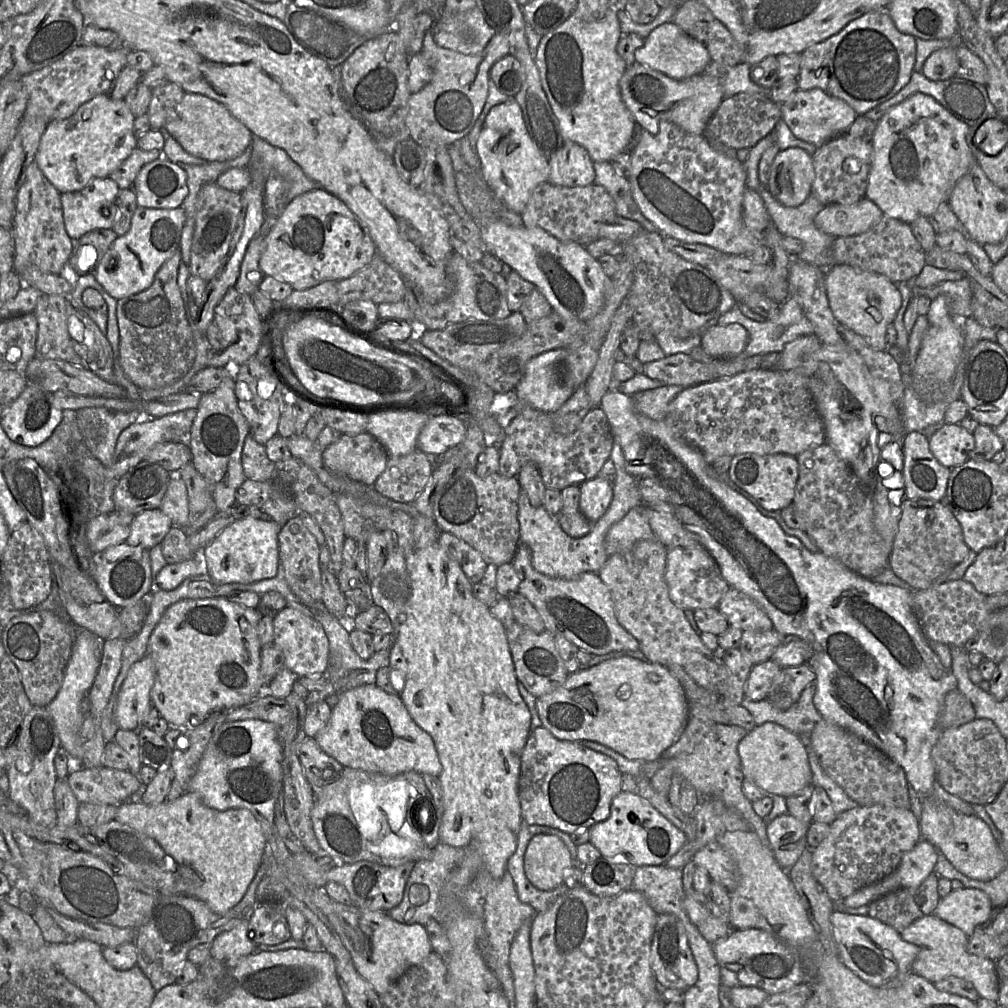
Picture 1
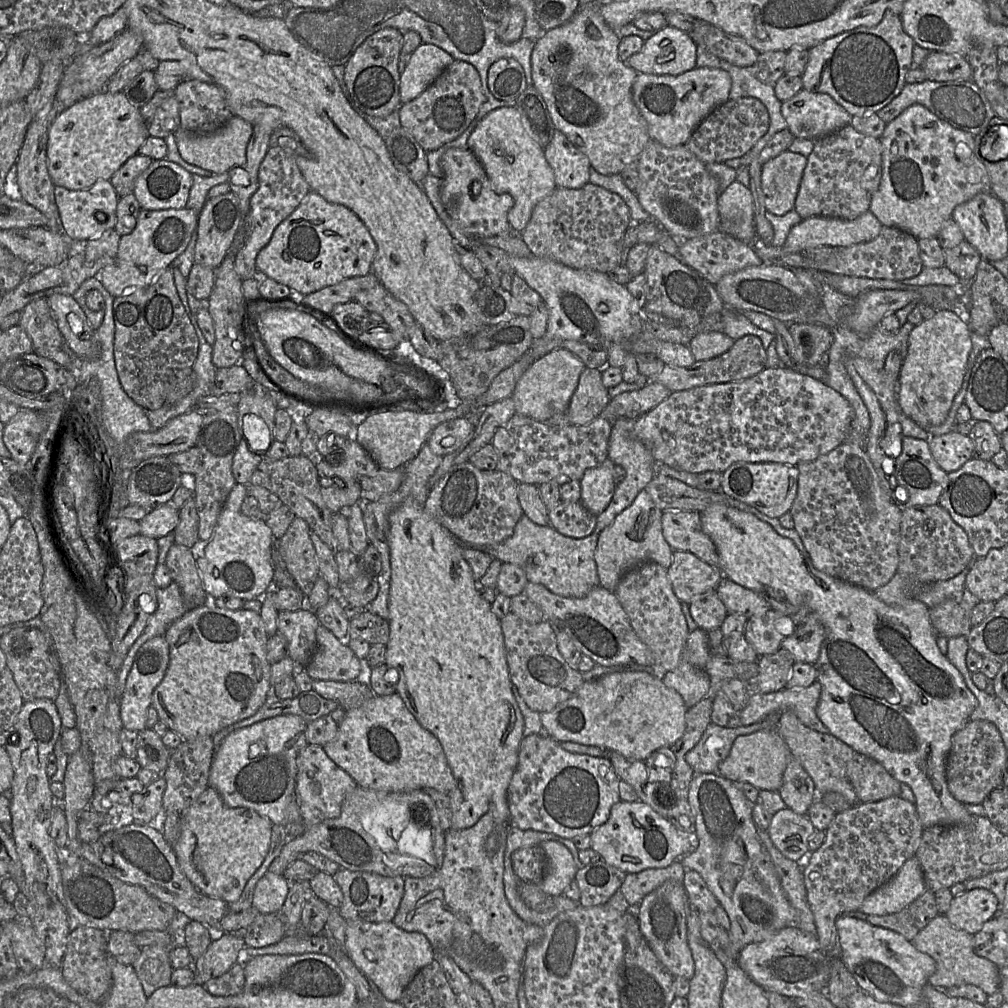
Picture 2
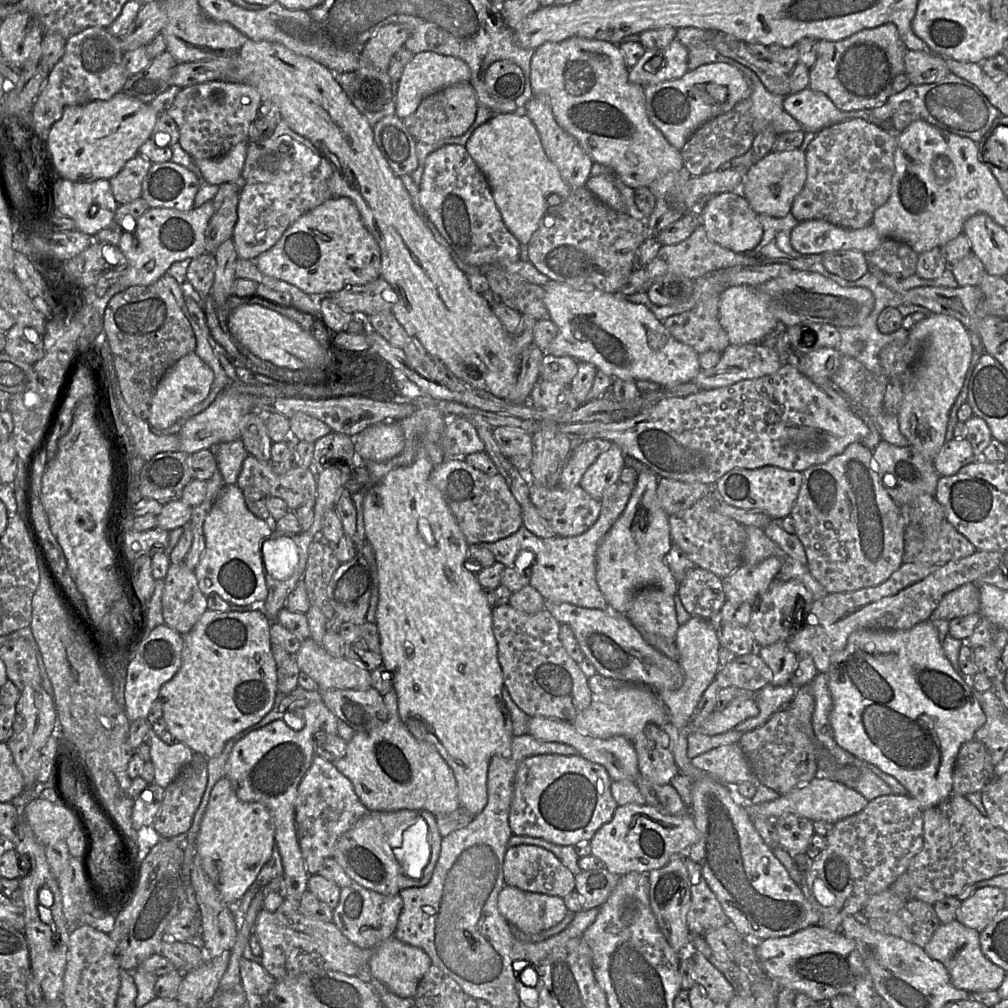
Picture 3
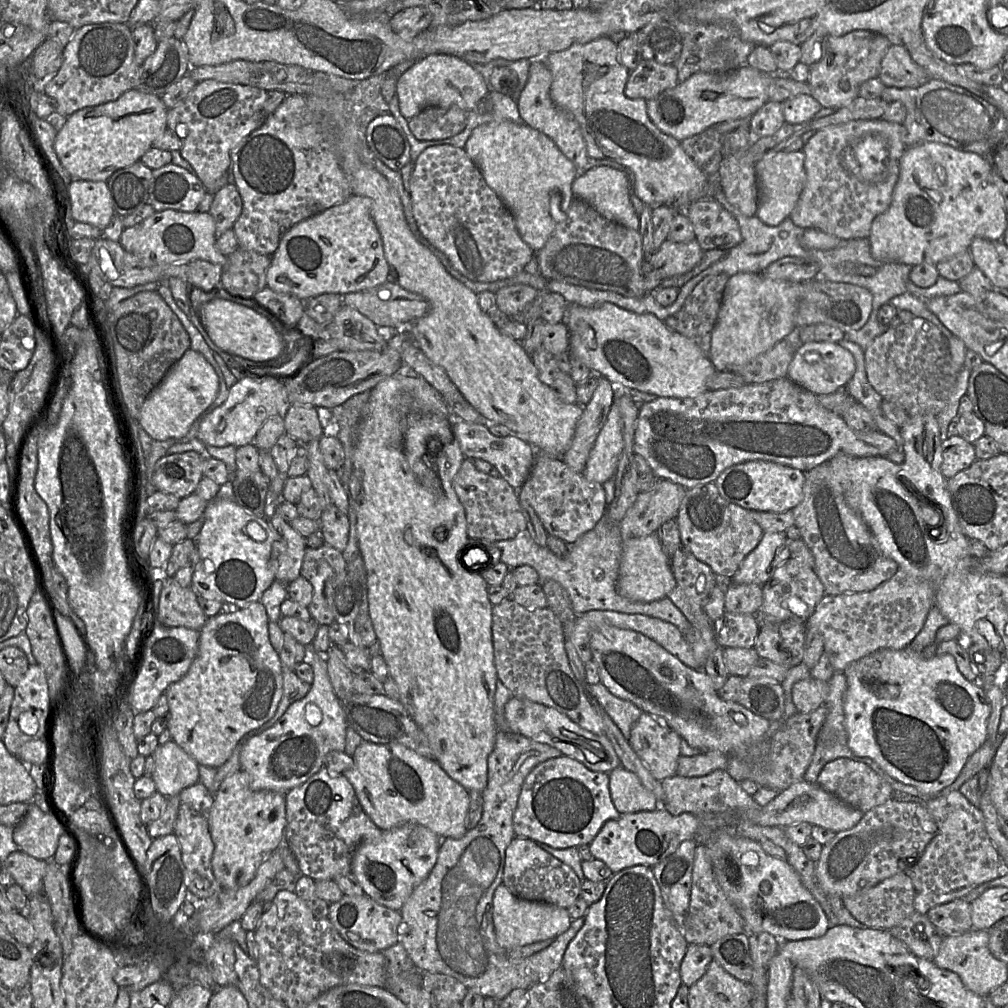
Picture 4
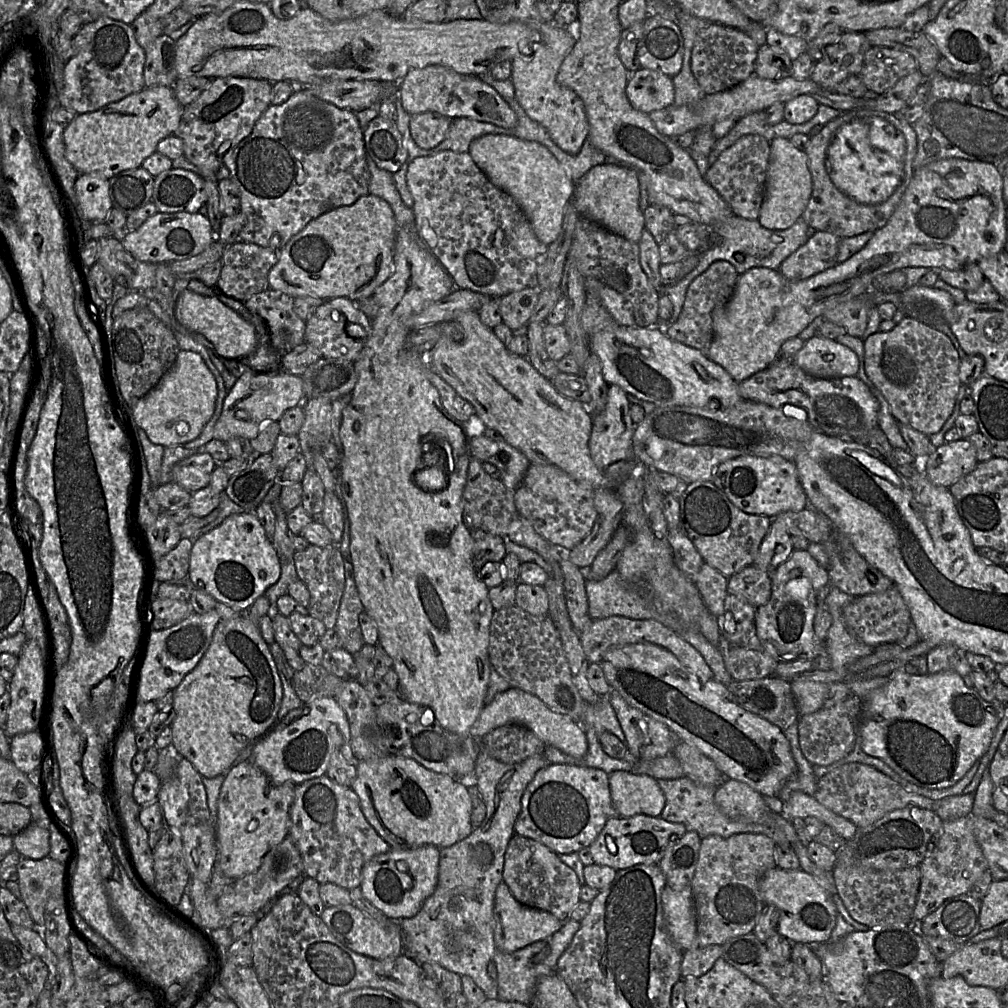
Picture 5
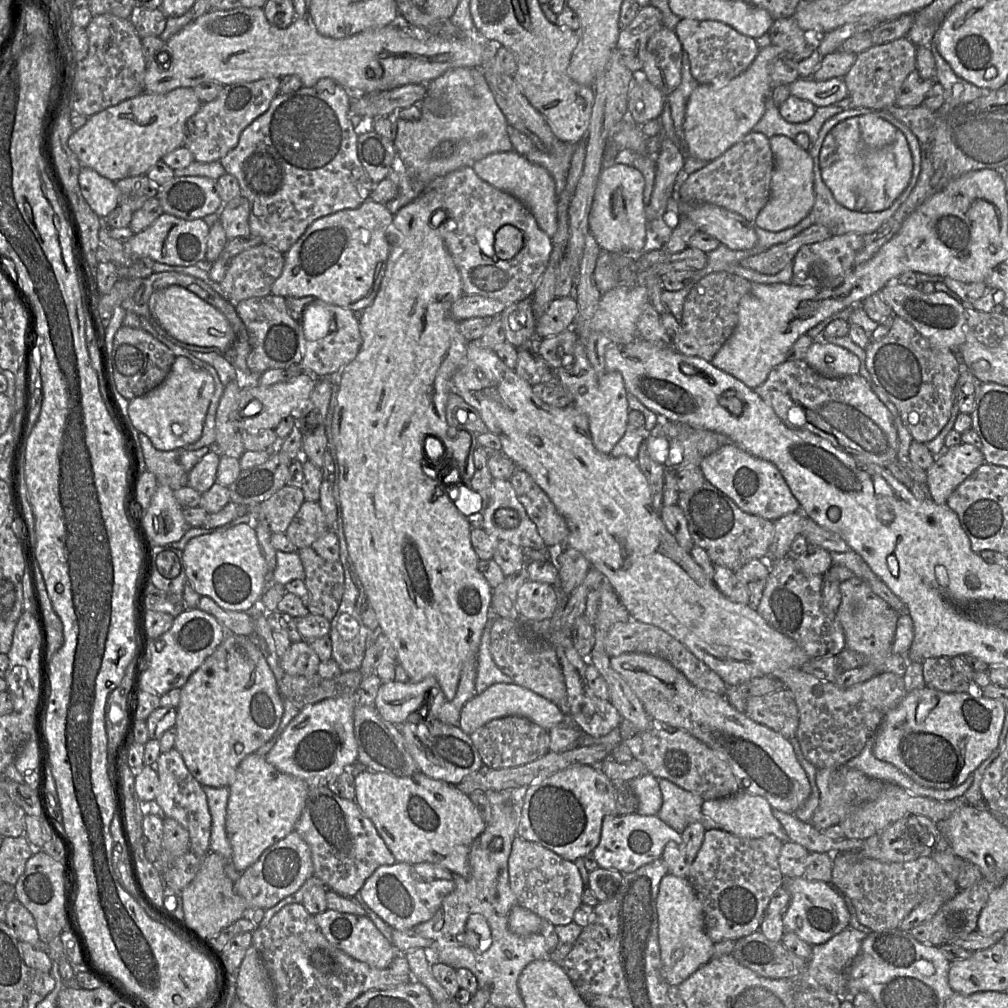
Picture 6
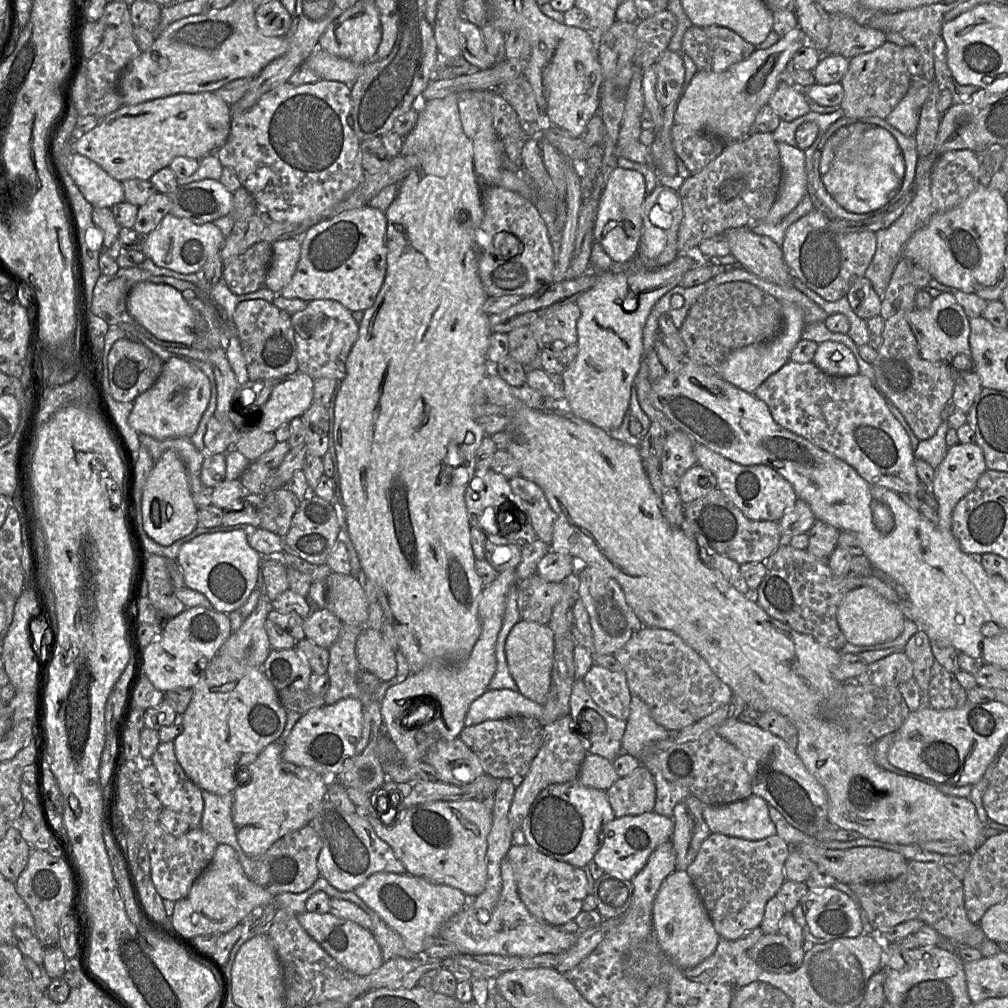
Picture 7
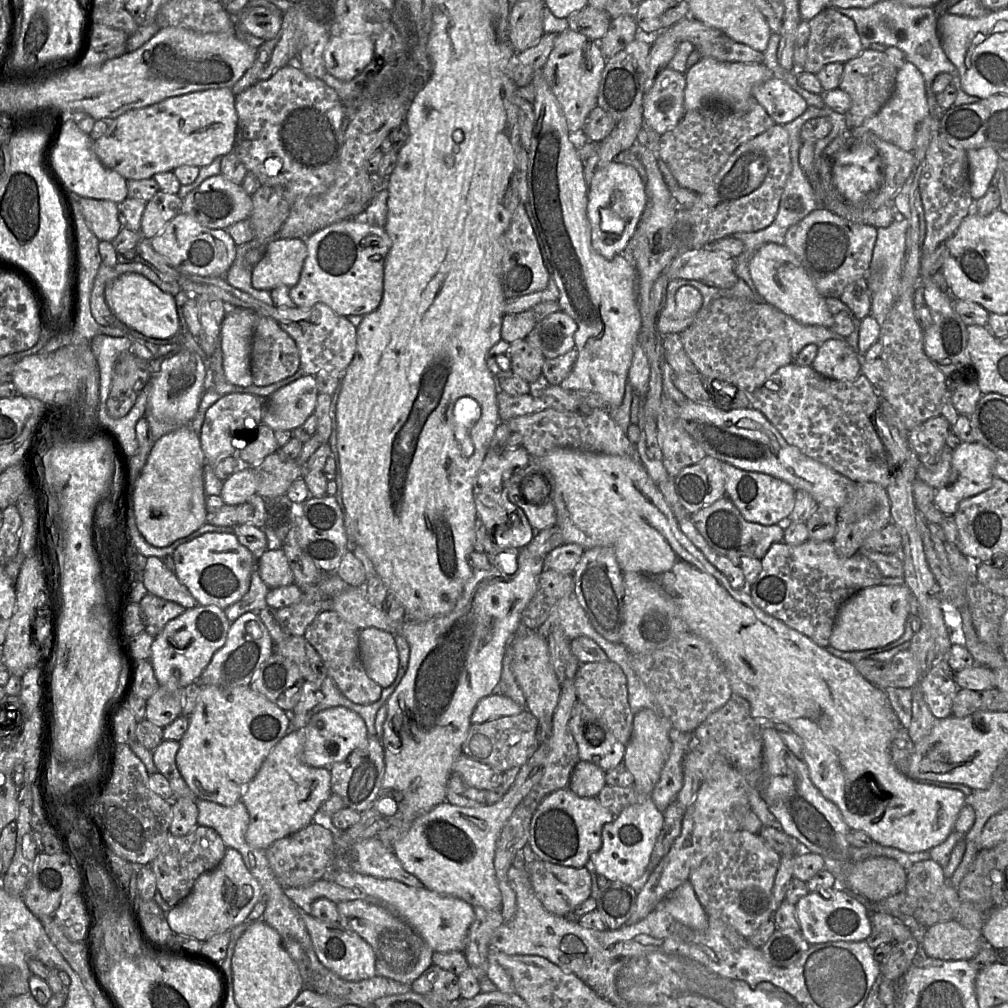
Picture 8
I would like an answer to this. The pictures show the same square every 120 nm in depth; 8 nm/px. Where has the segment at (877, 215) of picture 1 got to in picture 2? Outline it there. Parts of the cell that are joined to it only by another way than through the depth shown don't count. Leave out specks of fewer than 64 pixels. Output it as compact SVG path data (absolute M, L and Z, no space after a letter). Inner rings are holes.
M870 210L853 220L813 216L802 219L801 222L793 226L782 247L787 253L800 253L807 248L816 246L846 247L872 241L878 236L881 229L882 224Z

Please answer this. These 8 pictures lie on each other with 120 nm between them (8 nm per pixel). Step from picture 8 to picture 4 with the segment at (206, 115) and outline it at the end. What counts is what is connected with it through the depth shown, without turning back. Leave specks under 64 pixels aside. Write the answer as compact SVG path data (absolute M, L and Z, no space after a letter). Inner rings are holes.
M134 88L118 99L85 107L58 126L54 149L72 179L107 181L116 171L139 161L167 126L168 108L161 97Z

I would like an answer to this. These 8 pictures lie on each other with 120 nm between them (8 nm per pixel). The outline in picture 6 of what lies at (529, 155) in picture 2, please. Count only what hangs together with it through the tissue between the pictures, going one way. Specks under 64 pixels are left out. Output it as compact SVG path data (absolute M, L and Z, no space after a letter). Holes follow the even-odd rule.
M515 150L492 153L472 166L476 174L493 187L520 200L534 215L539 227L553 237L557 231L557 194L553 177L542 166L529 161Z

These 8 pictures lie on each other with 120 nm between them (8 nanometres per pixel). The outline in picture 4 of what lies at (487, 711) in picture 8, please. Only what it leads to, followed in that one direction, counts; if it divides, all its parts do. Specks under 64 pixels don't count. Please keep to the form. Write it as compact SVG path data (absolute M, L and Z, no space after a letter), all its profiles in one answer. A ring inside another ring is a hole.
M512 696L505 705L505 720L510 732L558 749L562 755L577 760L591 771L609 773L621 766L614 748L605 735L593 734L552 707Z

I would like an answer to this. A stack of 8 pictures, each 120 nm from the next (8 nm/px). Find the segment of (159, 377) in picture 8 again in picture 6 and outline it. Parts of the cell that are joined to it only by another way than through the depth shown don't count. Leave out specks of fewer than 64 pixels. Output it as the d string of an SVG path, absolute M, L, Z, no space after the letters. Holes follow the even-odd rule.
M177 356L168 376L159 386L129 402L127 416L132 426L138 432L145 434L156 449L160 451L184 449L201 437L205 417L214 391L214 380L207 371L194 365L188 358Z

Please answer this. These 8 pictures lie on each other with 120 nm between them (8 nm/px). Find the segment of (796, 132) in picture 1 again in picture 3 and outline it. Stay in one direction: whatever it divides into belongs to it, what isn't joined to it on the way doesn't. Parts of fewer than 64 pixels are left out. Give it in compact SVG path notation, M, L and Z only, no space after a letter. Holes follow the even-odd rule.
M809 87L784 97L783 108L793 119L801 124L804 132L817 133L842 121L842 119L839 119L839 113L842 113L842 111L835 106L830 98L821 92L813 91Z

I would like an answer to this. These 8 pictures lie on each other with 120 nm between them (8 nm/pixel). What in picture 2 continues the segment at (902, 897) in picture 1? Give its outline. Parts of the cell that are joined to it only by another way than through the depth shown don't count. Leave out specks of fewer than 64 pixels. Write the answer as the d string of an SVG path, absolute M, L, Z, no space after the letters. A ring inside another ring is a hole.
M925 891L904 909L885 915L871 914L867 922L874 926L891 929L911 941L923 928L939 915L935 893Z

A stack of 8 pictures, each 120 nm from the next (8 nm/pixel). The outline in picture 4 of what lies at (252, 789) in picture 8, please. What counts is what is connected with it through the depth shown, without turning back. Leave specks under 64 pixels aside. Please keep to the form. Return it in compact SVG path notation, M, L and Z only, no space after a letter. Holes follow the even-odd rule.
M243 770L229 775L214 795L209 814L209 829L214 843L212 869L224 890L237 890L249 884L259 866L274 852L286 830L285 794L252 791L248 774Z

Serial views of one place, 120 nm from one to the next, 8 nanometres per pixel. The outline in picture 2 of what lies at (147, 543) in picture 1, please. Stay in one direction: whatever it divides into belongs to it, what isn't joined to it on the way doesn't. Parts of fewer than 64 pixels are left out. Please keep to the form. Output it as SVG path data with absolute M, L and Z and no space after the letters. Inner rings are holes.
M166 503L150 510L148 514L139 521L139 534L158 539L170 532L174 532L178 523L179 509L171 503Z

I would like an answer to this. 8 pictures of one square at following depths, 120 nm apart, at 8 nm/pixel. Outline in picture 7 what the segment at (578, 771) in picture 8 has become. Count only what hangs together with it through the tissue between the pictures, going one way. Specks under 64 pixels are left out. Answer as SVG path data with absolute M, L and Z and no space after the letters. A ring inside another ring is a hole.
M587 754L578 774L578 780L584 786L603 791L607 791L618 779L613 762L596 754Z

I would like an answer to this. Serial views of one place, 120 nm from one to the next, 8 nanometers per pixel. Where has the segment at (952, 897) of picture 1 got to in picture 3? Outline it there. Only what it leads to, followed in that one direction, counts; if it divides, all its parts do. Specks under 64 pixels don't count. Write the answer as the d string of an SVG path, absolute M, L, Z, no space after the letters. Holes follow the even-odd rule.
M997 887L978 889L961 902L956 920L980 933L999 912L1005 909L1005 900L1005 893Z

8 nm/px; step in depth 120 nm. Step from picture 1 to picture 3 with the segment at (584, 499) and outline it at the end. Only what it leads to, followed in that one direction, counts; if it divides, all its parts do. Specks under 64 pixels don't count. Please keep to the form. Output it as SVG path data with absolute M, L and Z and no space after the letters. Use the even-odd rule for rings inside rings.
M612 443L584 473L580 485L594 499L602 500L603 495L614 486L626 465L626 455L620 446Z

